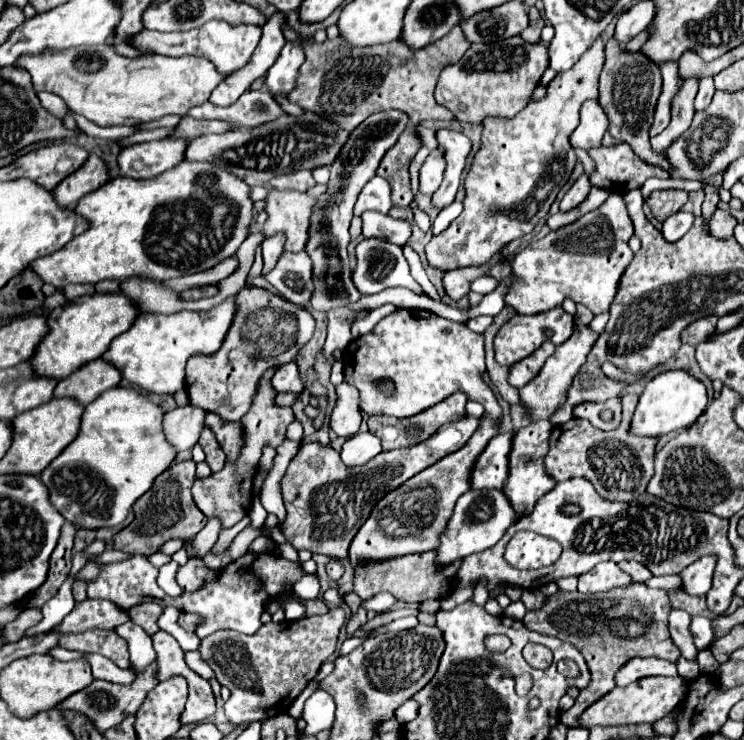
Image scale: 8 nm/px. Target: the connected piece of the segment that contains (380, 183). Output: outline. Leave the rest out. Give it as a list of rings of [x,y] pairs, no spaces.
[[[375,176],[365,184],[357,198],[353,214],[360,216],[368,210],[381,212],[381,214],[387,214],[391,210],[391,188],[389,182],[381,176]]]

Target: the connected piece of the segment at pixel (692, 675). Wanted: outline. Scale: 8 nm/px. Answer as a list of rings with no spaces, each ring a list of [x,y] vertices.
[[[680,656],[676,666],[679,676],[686,682],[695,680],[700,673],[697,659],[689,661]]]

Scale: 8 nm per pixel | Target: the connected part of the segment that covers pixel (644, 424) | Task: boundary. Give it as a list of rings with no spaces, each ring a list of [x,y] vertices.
[[[667,370],[657,374],[653,380],[647,382],[633,422],[631,422],[631,432],[635,436],[653,436],[653,438],[661,438],[663,434],[675,432],[675,430],[683,430],[687,426],[693,424],[693,420],[697,420],[705,408],[707,408],[709,396],[707,396],[707,388],[701,380],[697,380],[695,376],[691,376],[685,370]]]

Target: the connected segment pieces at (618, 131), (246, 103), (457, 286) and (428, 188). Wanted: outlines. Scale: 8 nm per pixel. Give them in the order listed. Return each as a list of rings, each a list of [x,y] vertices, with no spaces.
[[[615,38],[605,44],[605,58],[607,60],[599,78],[599,104],[609,116],[609,134],[615,140],[633,146],[633,152],[647,164],[669,172],[669,160],[665,160],[665,154],[653,152],[649,144],[649,128],[653,124],[655,104],[661,94],[659,66],[641,52],[623,52]]]
[[[247,90],[235,104],[227,108],[205,102],[201,106],[193,106],[193,110],[187,112],[187,116],[193,116],[197,120],[207,120],[207,118],[229,120],[233,124],[233,130],[241,126],[253,128],[253,126],[271,122],[273,118],[279,118],[281,114],[285,112],[267,90]]]
[[[495,254],[493,262],[481,266],[481,268],[455,268],[451,272],[445,272],[445,278],[443,278],[443,286],[445,286],[445,294],[451,298],[451,300],[459,300],[463,296],[467,296],[470,292],[470,285],[479,276],[485,274],[487,268],[491,268],[493,264],[497,264],[501,258],[501,254]]]
[[[439,148],[439,150],[433,150],[427,156],[425,164],[421,166],[421,172],[419,172],[421,186],[419,186],[419,190],[423,194],[433,194],[443,180],[443,172],[445,172],[445,156]]]

